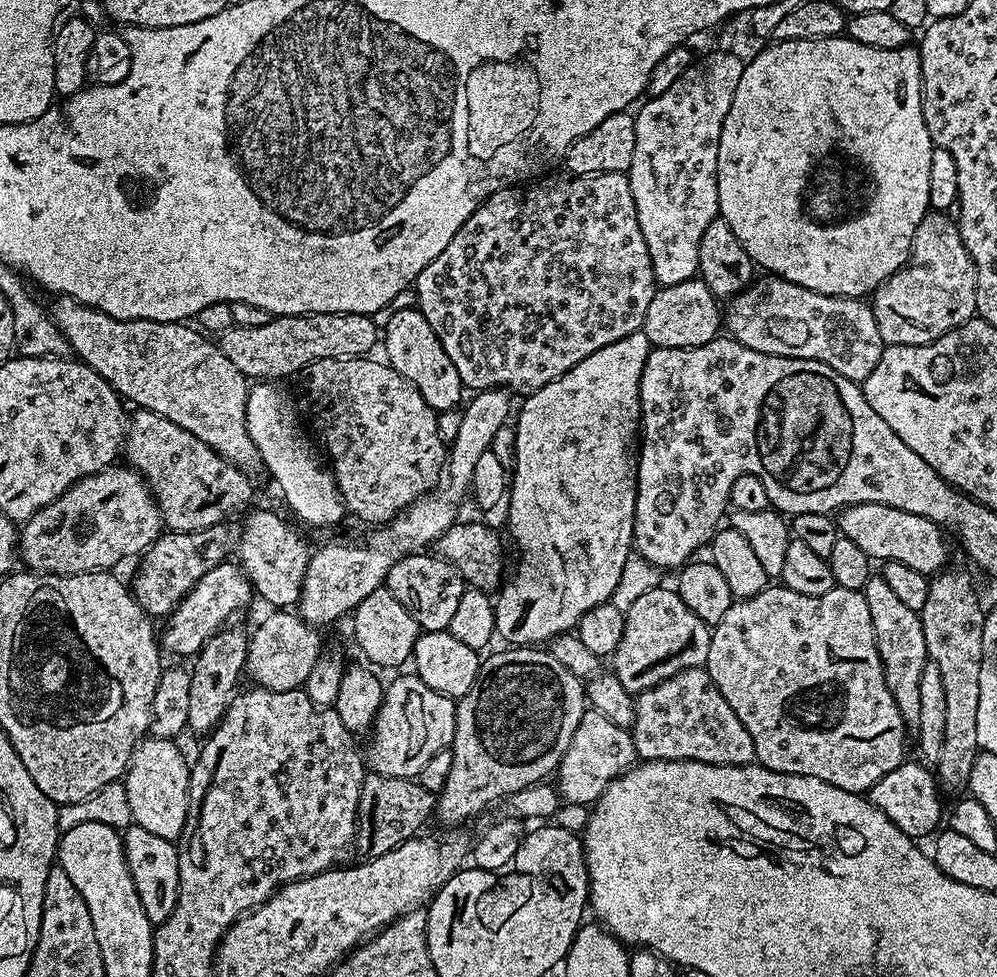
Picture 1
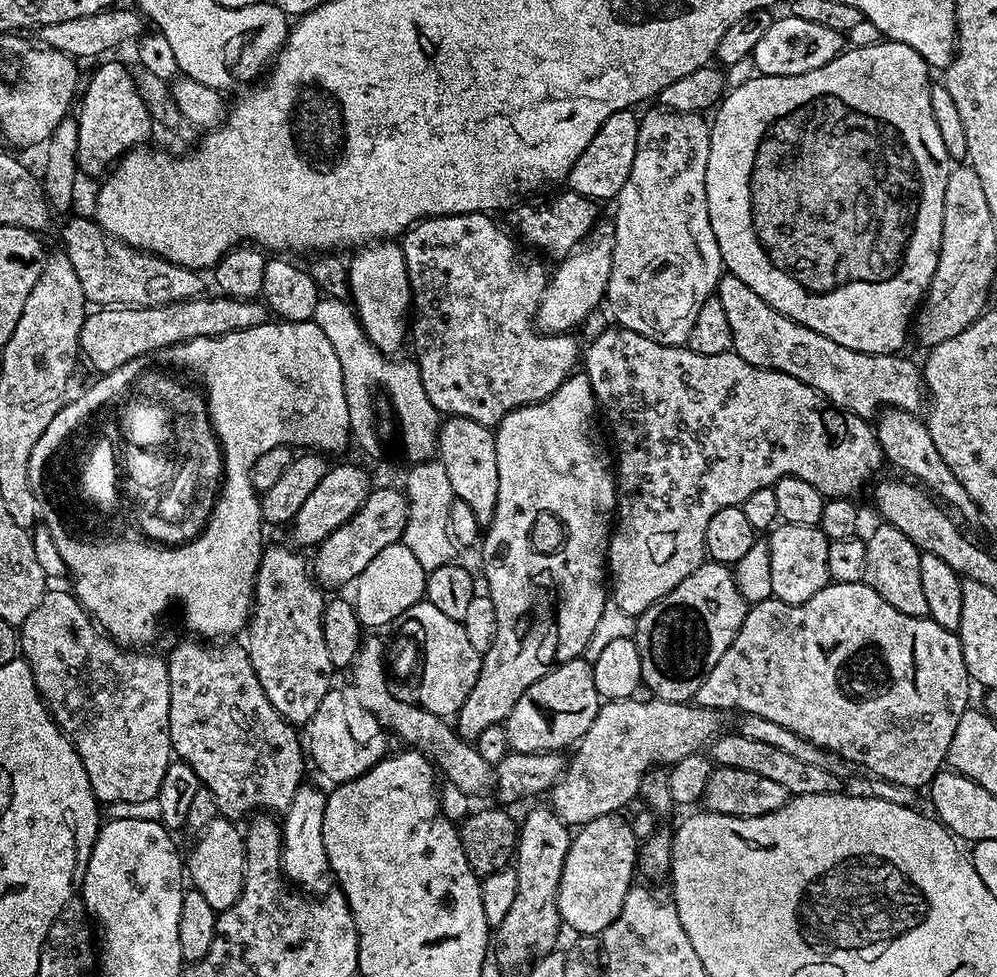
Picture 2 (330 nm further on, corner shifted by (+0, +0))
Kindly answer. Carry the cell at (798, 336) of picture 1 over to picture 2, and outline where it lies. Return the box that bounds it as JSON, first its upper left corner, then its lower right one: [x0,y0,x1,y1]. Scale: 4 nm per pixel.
[874,407,981,525]

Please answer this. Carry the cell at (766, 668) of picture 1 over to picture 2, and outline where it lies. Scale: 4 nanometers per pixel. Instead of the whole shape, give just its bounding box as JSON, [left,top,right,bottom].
[694,582,970,790]

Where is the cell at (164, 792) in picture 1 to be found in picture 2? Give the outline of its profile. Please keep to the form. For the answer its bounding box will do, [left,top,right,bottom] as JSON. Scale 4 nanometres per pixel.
[186,818,246,914]

